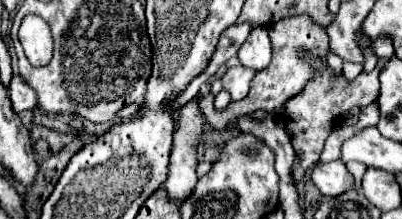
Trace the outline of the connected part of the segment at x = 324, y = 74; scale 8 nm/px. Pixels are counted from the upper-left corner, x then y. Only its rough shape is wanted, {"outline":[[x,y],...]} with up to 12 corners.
{"outline":[[317,57],[315,79],[283,111],[301,153],[295,181],[319,161],[323,143],[353,105],[379,97],[377,63],[353,83],[333,79]]}

